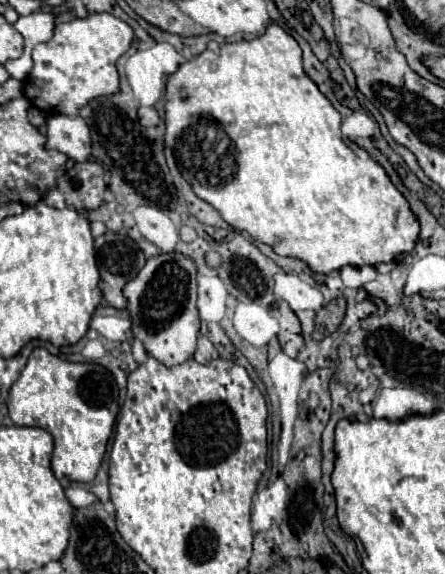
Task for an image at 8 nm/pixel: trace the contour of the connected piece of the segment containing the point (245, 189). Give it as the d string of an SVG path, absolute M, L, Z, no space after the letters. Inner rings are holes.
M269 24L265 34L253 40L245 42L233 42L233 44L221 44L219 52L205 50L197 58L185 62L179 66L175 74L167 78L167 90L165 90L165 146L169 146L175 154L177 168L181 176L191 184L193 192L209 202L221 218L231 224L235 230L245 230L251 234L255 242L269 244L275 254L279 256L291 256L297 260L303 260L313 272L333 272L347 264L351 266L373 266L377 262L391 262L395 256L411 252L417 236L419 236L419 222L415 220L415 214L411 212L407 200L401 196L401 192L391 184L385 170L359 146L351 148L343 134L341 134L341 114L331 106L331 102L319 92L317 84L303 72L301 64L301 48L299 44L277 24Z

